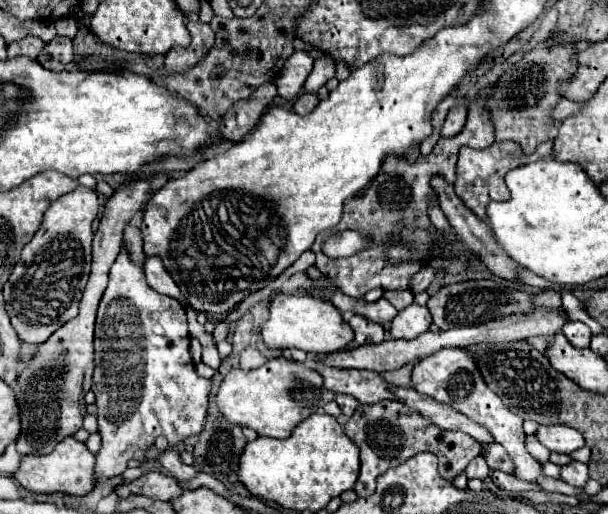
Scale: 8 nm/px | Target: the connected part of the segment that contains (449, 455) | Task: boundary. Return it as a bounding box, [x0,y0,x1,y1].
[345,400,481,498]

